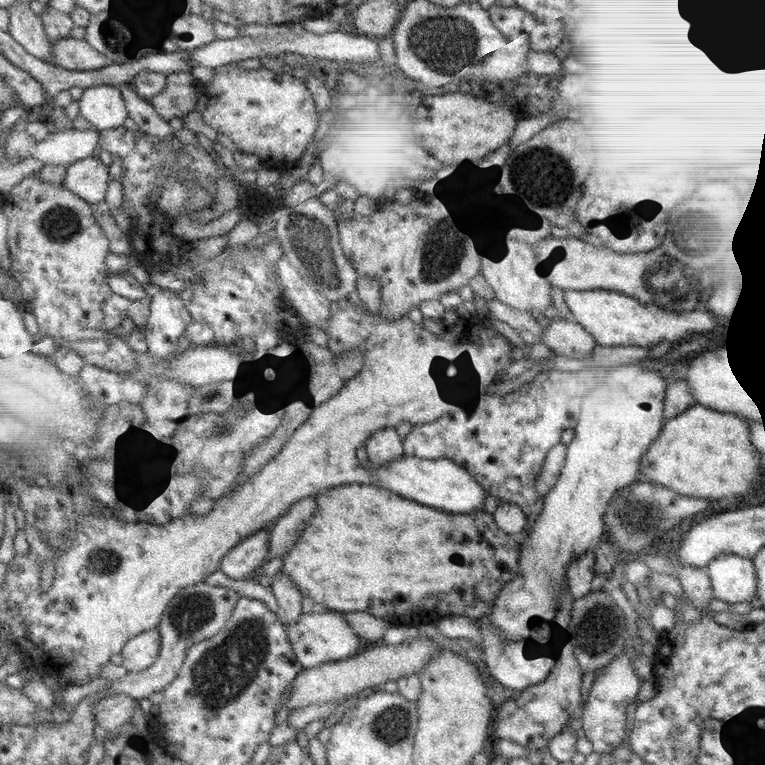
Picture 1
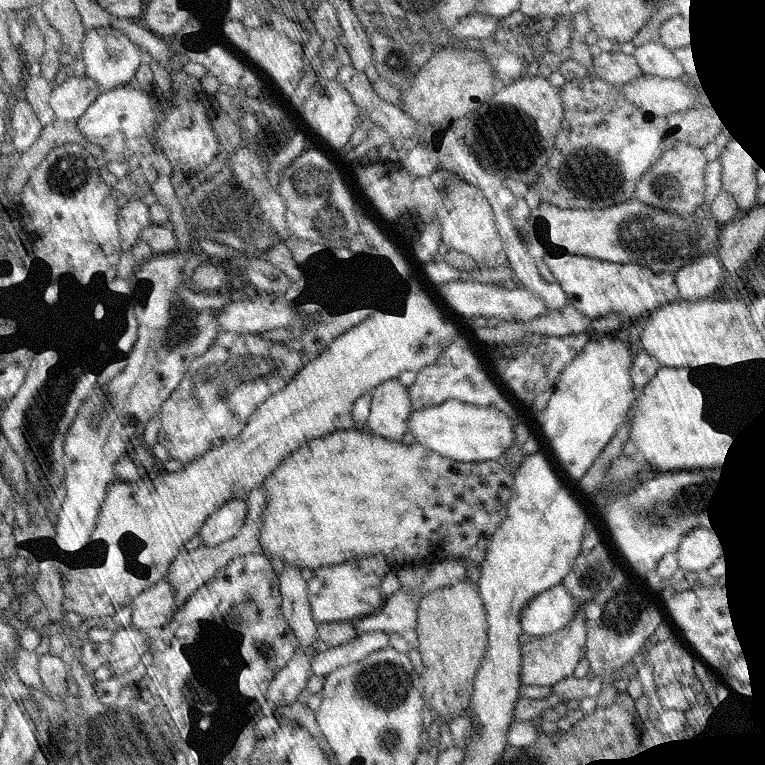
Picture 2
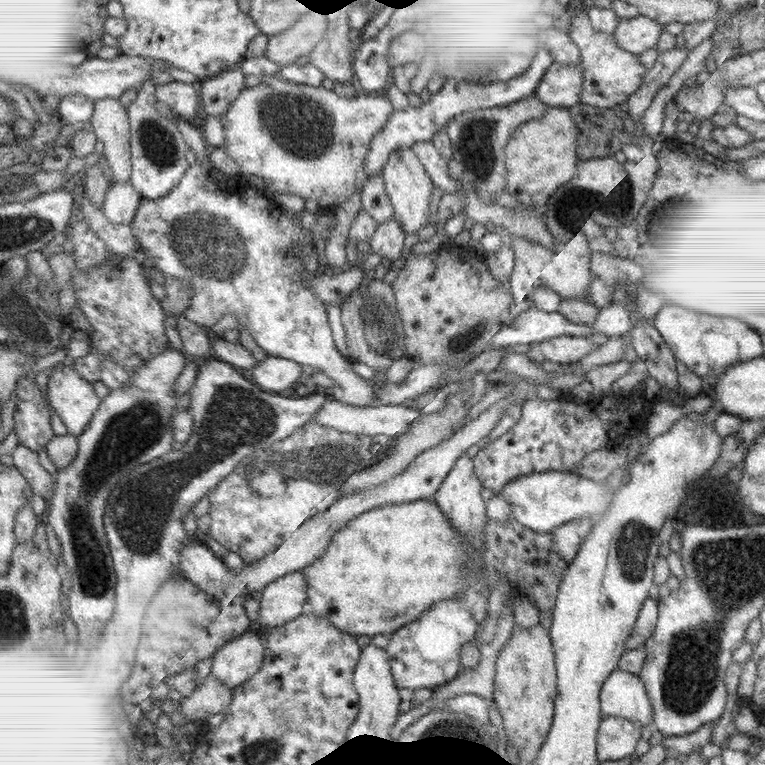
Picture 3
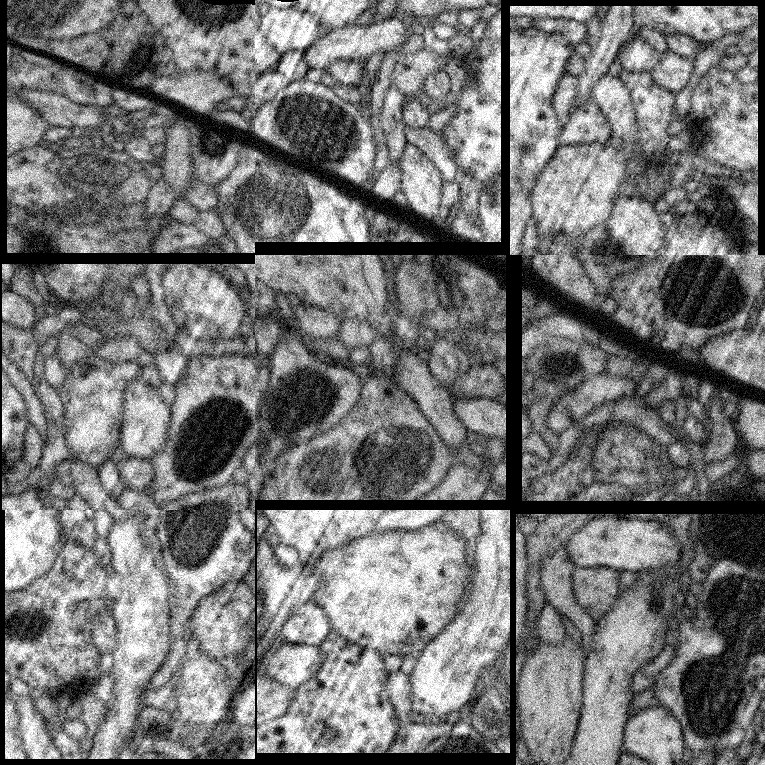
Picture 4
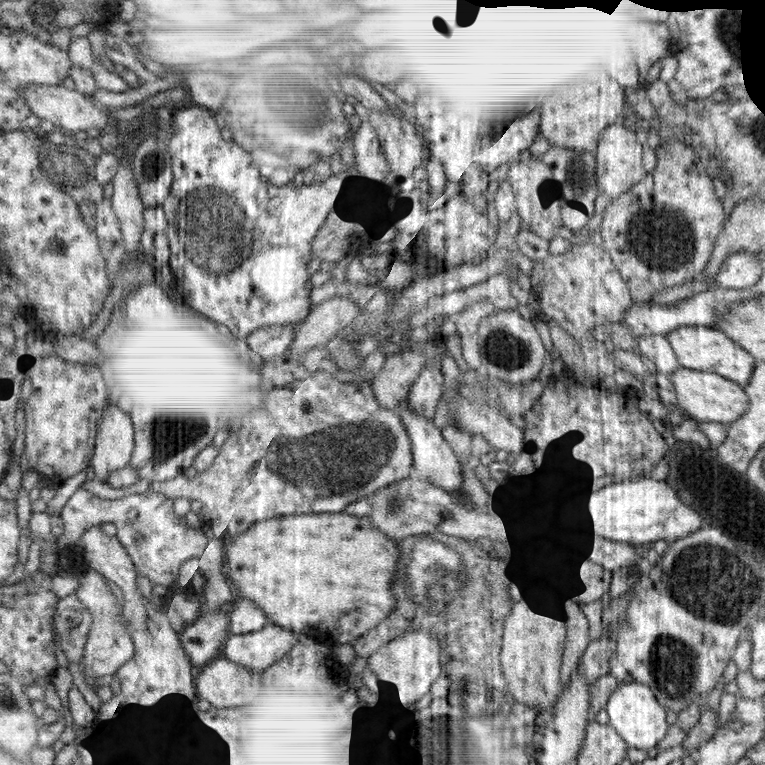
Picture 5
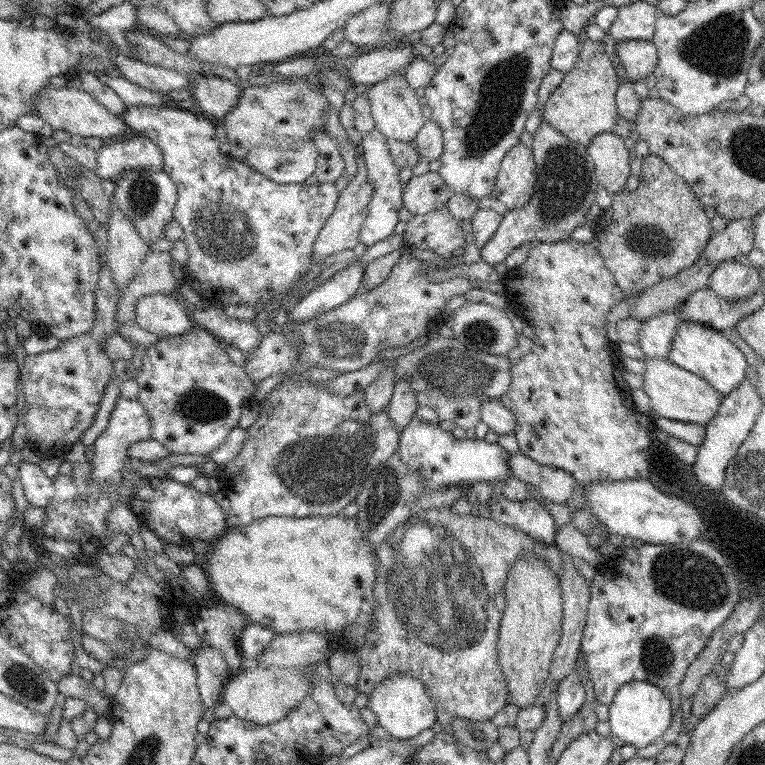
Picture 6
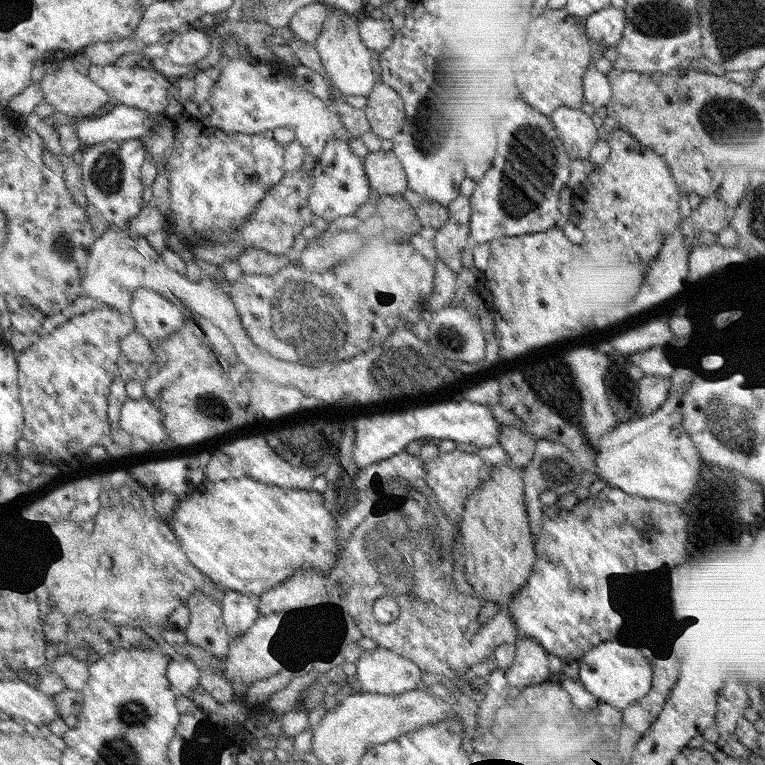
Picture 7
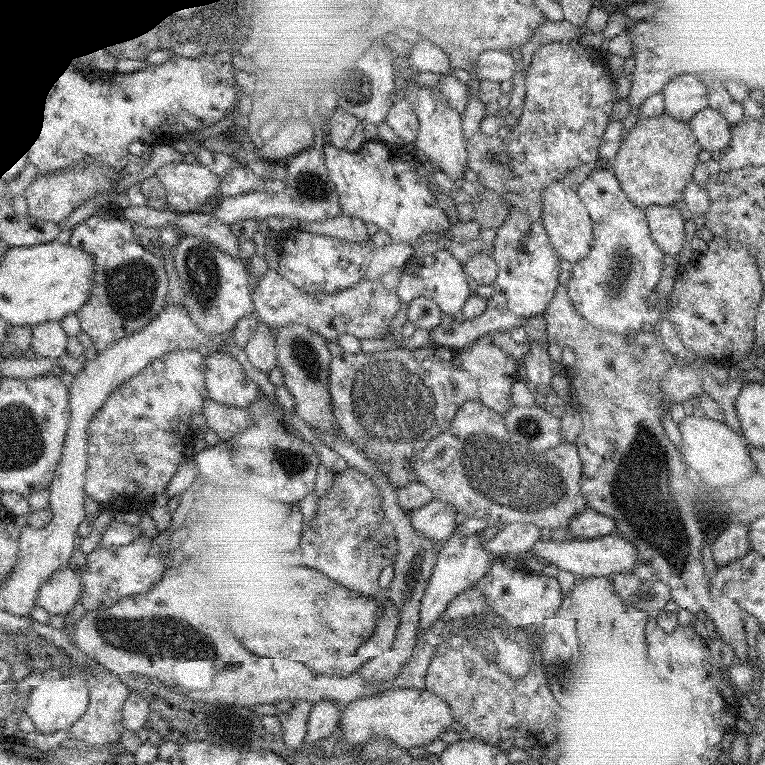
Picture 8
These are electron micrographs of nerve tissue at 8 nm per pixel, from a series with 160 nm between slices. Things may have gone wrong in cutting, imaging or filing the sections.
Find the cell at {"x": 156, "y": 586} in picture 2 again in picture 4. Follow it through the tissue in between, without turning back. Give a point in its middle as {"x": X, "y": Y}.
{"x": 292, "y": 664}

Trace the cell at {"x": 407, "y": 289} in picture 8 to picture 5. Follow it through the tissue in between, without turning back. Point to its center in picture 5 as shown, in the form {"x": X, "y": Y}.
{"x": 369, "y": 159}

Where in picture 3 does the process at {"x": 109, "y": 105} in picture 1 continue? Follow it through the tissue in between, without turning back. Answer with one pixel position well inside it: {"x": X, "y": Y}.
{"x": 158, "y": 157}

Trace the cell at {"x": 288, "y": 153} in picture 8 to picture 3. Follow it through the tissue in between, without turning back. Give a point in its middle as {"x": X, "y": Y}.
{"x": 182, "y": 99}

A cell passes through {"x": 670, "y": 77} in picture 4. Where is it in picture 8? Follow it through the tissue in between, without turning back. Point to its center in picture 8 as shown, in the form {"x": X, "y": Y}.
{"x": 685, "y": 94}

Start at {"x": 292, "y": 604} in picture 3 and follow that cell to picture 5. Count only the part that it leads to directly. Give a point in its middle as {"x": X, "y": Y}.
{"x": 244, "y": 617}

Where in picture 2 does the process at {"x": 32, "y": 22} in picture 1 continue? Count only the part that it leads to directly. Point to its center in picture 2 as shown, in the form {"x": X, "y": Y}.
{"x": 64, "y": 18}

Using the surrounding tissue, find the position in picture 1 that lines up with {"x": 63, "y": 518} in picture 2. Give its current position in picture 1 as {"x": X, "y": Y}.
{"x": 67, "y": 556}

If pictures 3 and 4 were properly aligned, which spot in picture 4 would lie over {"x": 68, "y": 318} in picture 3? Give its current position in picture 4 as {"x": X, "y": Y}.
{"x": 137, "y": 309}

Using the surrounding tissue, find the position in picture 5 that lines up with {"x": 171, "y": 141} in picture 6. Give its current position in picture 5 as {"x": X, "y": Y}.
{"x": 172, "y": 136}

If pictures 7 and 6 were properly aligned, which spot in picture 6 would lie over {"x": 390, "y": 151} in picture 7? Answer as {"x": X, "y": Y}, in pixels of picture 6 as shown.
{"x": 430, "y": 176}

